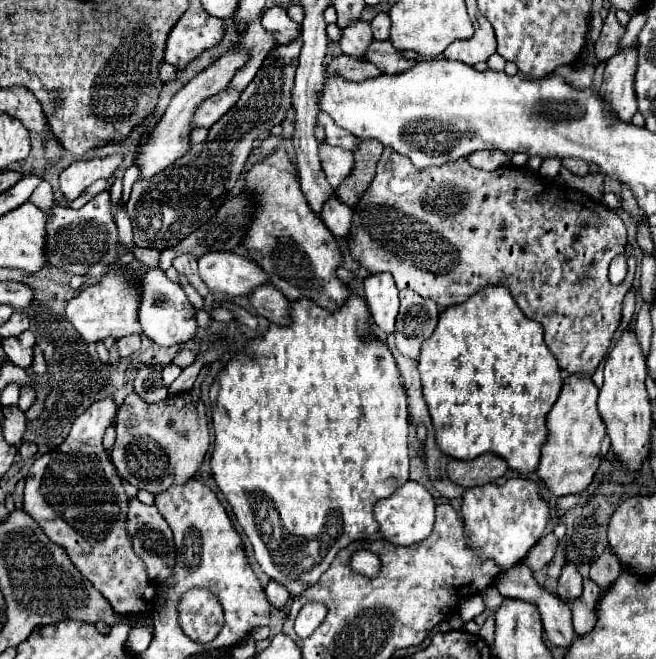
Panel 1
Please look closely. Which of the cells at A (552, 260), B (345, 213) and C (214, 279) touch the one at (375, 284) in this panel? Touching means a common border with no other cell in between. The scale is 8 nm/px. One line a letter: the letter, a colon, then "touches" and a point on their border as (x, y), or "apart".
A: touches (391, 275)
B: apart
C: apart

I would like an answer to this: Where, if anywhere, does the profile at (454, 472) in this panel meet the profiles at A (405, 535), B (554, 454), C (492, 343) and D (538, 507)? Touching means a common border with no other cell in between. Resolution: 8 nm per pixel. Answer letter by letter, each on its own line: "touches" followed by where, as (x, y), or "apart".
A: apart
B: apart
C: touches (482, 454)
D: touches (478, 486)

